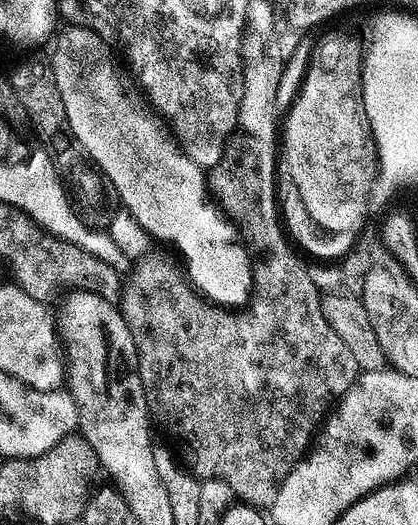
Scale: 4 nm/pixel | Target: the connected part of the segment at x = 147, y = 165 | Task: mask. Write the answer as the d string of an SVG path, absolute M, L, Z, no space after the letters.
M69 24L64 28L66 30L58 29L55 37L52 39L51 47L53 46L53 59L51 59L51 65L55 72L55 84L59 88L59 96L63 100L63 110L67 112L67 124L71 128L71 132L77 138L77 146L85 151L89 161L93 163L94 167L105 175L112 193L116 195L119 202L119 197L121 197L121 202L129 209L130 216L133 217L151 237L173 242L174 248L185 257L186 263L184 262L184 265L187 267L188 281L192 283L206 299L209 299L215 304L224 306L244 305L248 301L249 295L252 293L254 263L252 261L249 262L249 258L251 259L250 251L239 241L238 231L234 228L233 224L228 218L223 216L220 209L217 209L215 206L213 208L205 200L205 194L207 198L206 171L199 164L195 164L195 160L191 160L181 151L181 145L179 145L176 138L173 137L165 119L149 105L145 95L142 94L140 89L135 85L134 79L119 65L118 59L115 57L114 51L111 49L109 43L105 42L95 33L95 31L86 26Z

